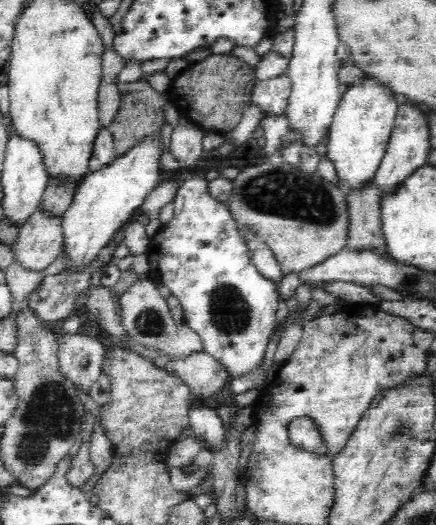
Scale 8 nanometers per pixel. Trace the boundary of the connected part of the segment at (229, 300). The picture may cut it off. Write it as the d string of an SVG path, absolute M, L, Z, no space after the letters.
M190 175L174 192L173 217L148 245L150 272L180 300L183 321L198 333L204 344L204 352L216 360L228 375L236 379L250 373L262 373L266 348L277 325L278 284L260 274L251 262L250 250L234 216L228 206L211 196L205 177Z

